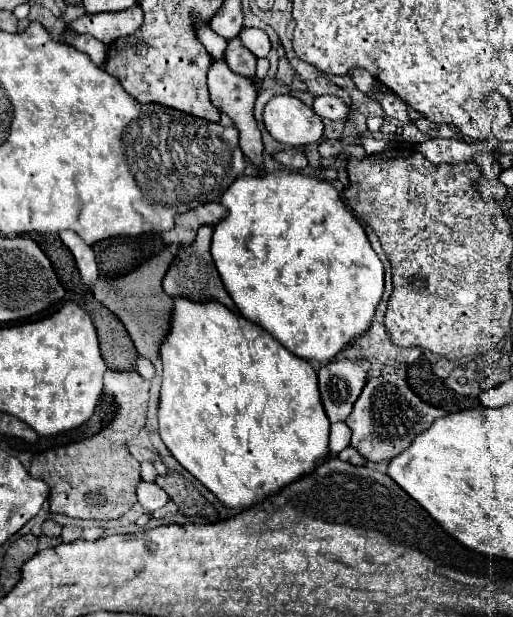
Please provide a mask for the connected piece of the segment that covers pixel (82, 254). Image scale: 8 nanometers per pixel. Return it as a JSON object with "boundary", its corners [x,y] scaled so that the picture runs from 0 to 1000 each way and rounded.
{"boundary":[[[123,373],[115,376],[123,395],[142,408],[150,434],[158,441],[158,451],[166,457],[166,464],[173,467],[173,473],[181,473],[181,460],[193,451],[193,438],[189,438],[189,425],[185,425],[185,412],[177,405],[177,399],[170,399],[146,376],[138,373]]]}

